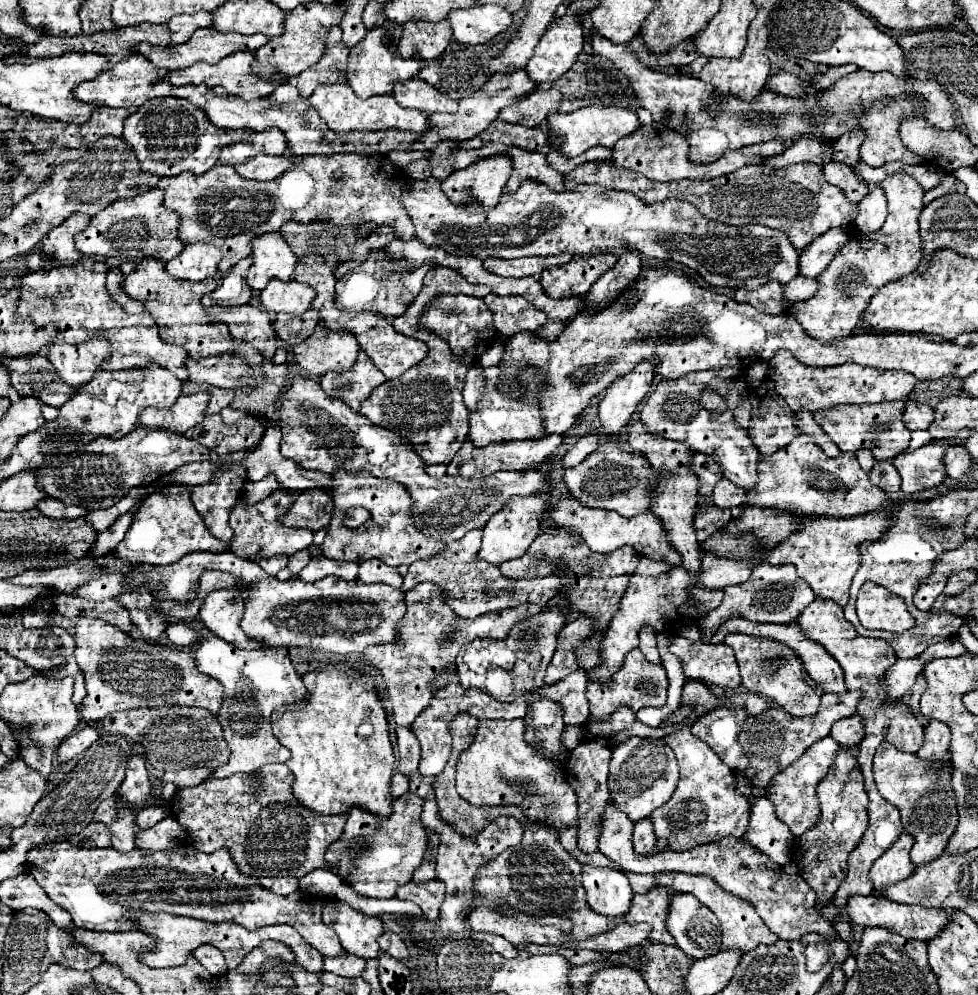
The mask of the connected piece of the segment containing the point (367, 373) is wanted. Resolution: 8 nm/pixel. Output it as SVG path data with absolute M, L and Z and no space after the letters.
M360 351L358 355L362 355L362 361L358 359L358 363L354 365L352 371L346 371L346 373L328 371L326 375L320 377L320 385L322 385L324 393L344 401L352 411L358 411L358 407L362 403L360 395L368 397L378 385L382 385L386 381L382 371L374 367L374 363L370 361L370 357L364 351Z

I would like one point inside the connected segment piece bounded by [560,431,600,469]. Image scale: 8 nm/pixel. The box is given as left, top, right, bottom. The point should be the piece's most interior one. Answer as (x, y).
(587, 444)

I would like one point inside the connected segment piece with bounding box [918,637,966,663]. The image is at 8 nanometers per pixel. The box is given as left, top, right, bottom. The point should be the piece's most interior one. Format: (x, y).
(950, 647)

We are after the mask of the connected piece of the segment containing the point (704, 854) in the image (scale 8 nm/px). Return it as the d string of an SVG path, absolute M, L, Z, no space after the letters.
M614 803L606 805L606 813L602 819L602 835L600 835L600 853L604 853L608 859L612 859L616 865L620 865L624 871L634 871L634 873L688 873L688 875L708 875L714 879L724 891L732 895L740 895L740 899L748 901L754 905L758 915L764 919L764 923L770 927L772 933L776 933L780 939L800 939L806 933L814 931L818 935L826 935L826 939L836 933L836 929L816 913L816 893L808 883L797 875L788 875L783 867L778 863L772 863L764 853L752 851L744 839L734 839L734 837L724 837L718 843L708 845L698 845L686 851L664 851L664 853L654 853L654 855L636 855L632 851L632 829L634 823L622 813L616 811Z

